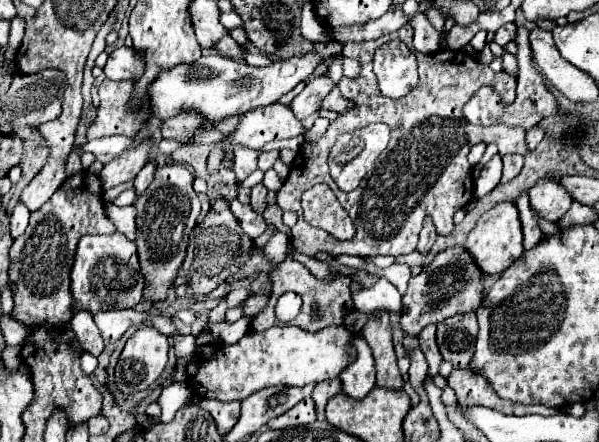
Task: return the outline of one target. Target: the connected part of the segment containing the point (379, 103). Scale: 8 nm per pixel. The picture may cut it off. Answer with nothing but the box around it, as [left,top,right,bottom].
[278,24,526,256]

